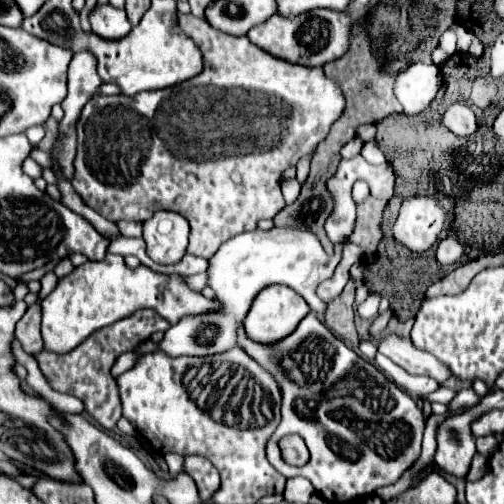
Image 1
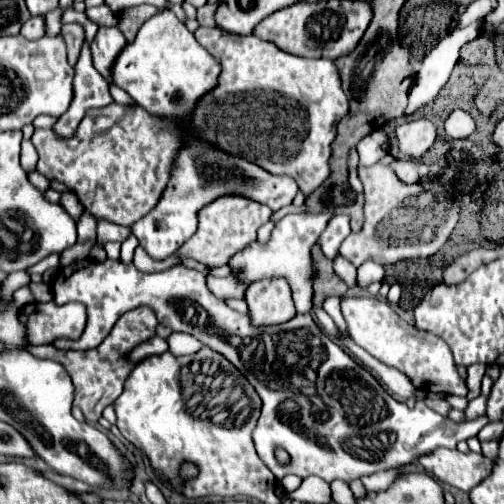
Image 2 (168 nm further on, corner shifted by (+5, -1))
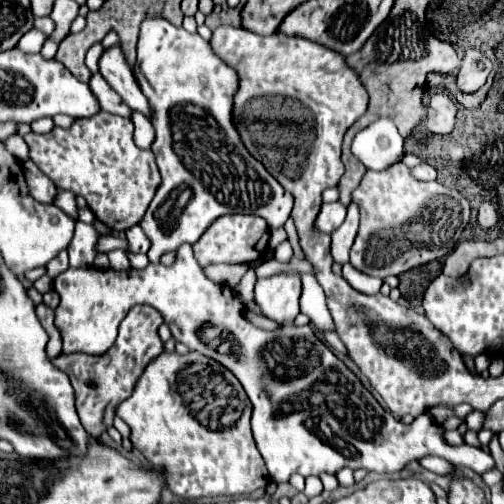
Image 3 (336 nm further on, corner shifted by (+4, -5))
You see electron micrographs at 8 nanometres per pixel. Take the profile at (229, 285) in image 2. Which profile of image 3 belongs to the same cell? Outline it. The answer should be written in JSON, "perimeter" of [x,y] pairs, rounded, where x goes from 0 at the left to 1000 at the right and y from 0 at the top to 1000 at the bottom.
{"perimeter":[[[494,530],[490,542],[486,542],[486,550],[478,554],[478,562],[466,569],[470,589],[474,589],[482,601],[494,601],[494,597],[502,593],[502,569],[506,569],[506,558],[510,558],[510,550],[506,550],[506,534]]]}

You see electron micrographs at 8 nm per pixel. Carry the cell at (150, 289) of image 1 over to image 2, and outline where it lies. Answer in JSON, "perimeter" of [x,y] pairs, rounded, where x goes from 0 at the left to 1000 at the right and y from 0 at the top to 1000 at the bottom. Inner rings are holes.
{"perimeter":[[[163,514],[135,530],[119,530],[103,558],[107,601],[167,601],[175,613],[175,637],[155,673],[119,669],[107,677],[107,688],[183,692],[206,677],[238,625],[266,609],[302,609],[321,645],[337,649],[341,657],[377,661],[425,696],[437,696],[452,716],[476,728],[476,736],[508,768],[520,792],[520,823],[504,855],[504,879],[516,911],[552,954],[579,938],[599,950],[627,942],[651,958],[663,950],[694,958],[746,935],[802,927],[869,887],[905,891],[909,875],[948,863],[948,855],[972,839],[968,823],[940,835],[901,839],[889,827],[849,812],[841,796],[825,796],[825,808],[813,812],[806,800],[774,788],[734,736],[710,724],[675,685],[651,673],[623,641],[615,621],[587,625],[560,645],[500,649],[492,625],[456,613],[440,593],[425,589],[405,554],[405,542],[369,526],[317,542],[282,542],[266,526],[246,526],[242,518],[226,514]],[[758,863],[762,879],[730,879],[730,911],[694,895],[694,875],[726,875]],[[548,883],[575,899],[579,915],[571,923],[548,919]]]}

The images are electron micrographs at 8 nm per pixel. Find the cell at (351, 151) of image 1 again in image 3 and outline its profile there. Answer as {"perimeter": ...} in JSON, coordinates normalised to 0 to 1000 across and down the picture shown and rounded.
{"perimeter":[[[692,407],[688,435],[673,454],[657,462],[657,502],[669,522],[688,522],[692,518],[692,494],[704,478],[708,450],[712,450],[714,423],[704,407]]]}

